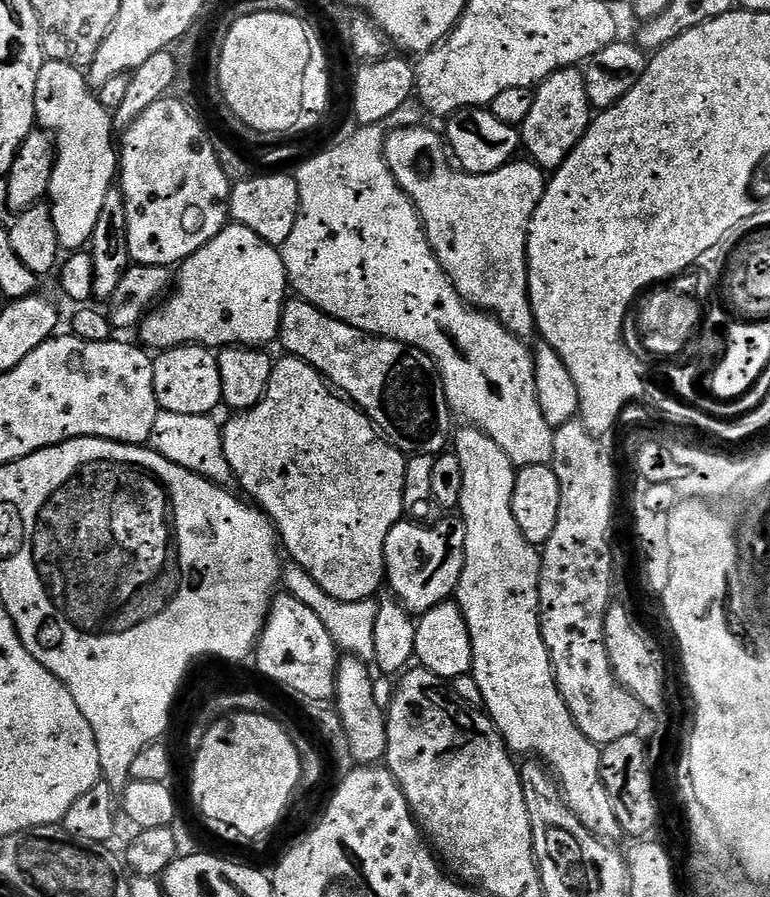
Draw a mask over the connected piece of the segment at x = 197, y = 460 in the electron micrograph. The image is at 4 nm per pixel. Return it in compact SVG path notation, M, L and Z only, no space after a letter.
M160 411L156 415L150 444L158 454L162 454L162 458L174 462L174 466L182 466L220 485L221 488L231 489L236 484L236 475L230 470L230 462L226 462L221 425L219 423L216 425L214 421L212 416L170 414Z

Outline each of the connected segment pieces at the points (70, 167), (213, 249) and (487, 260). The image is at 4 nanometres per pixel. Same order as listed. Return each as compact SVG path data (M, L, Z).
M45 59L42 70L38 70L38 86L34 89L34 110L37 125L49 133L56 146L56 161L50 178L46 203L52 209L54 230L58 230L61 249L80 250L91 241L98 216L102 211L107 192L114 188L118 176L118 148L112 145L113 113L102 106L99 95L88 83L81 69L66 62Z
M235 222L225 224L214 239L202 246L202 250L186 258L177 272L180 273L177 276L175 273L174 287L167 293L166 299L157 304L138 325L139 343L145 349L163 350L183 344L202 344L213 350L233 346L263 349L279 337L284 306L290 296L288 271L281 249L254 234L254 230Z
M413 126L411 128L393 127L384 138L384 161L390 166L390 170L394 174L394 178L398 182L398 186L403 192L412 199L412 205L416 208L420 220L424 224L424 233L432 247L432 253L438 258L438 262L442 266L442 270L450 278L450 282L458 290L460 297L473 308L479 308L482 312L501 320L515 336L528 338L536 332L536 319L532 313L532 303L528 297L528 231L530 230L530 222L534 218L534 210L538 210L538 202L542 202L542 194L546 187L546 172L531 159L521 158L513 159L508 164L502 166L492 173L478 173L472 175L461 170L454 163L453 157L450 155L450 149L446 143L445 137L440 136L432 128L424 128L425 126Z

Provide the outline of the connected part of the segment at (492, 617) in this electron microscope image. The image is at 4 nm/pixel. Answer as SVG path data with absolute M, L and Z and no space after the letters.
M464 426L464 429L456 436L454 451L458 462L462 462L462 498L460 499L458 516L466 526L466 554L464 555L464 565L462 566L462 578L456 587L454 600L455 603L459 604L462 614L466 618L466 626L470 630L470 642L472 643L471 679L476 679L476 688L480 691L481 698L484 699L485 705L483 704L483 707L486 709L488 717L496 723L496 728L501 736L503 736L504 743L508 745L509 752L513 754L519 754L521 752L524 758L539 758L543 761L558 777L558 783L564 793L564 801L567 802L570 811L580 819L582 826L586 826L586 830L590 830L590 834L594 834L602 841L616 842L616 839L621 839L625 833L618 822L618 814L614 814L614 806L610 806L610 794L606 794L606 786L602 782L602 774L600 773L600 748L592 744L590 738L586 738L586 734L582 734L582 730L578 730L578 726L568 709L568 704L562 698L560 687L556 684L556 675L552 669L552 659L548 653L546 642L542 638L542 630L540 629L541 553L538 551L537 545L530 543L522 534L522 530L518 530L518 522L514 522L514 510L512 509L514 482L516 481L518 469L516 465L510 462L510 458L502 450L502 446L498 446L498 442L494 442L494 438L487 436L481 428Z

